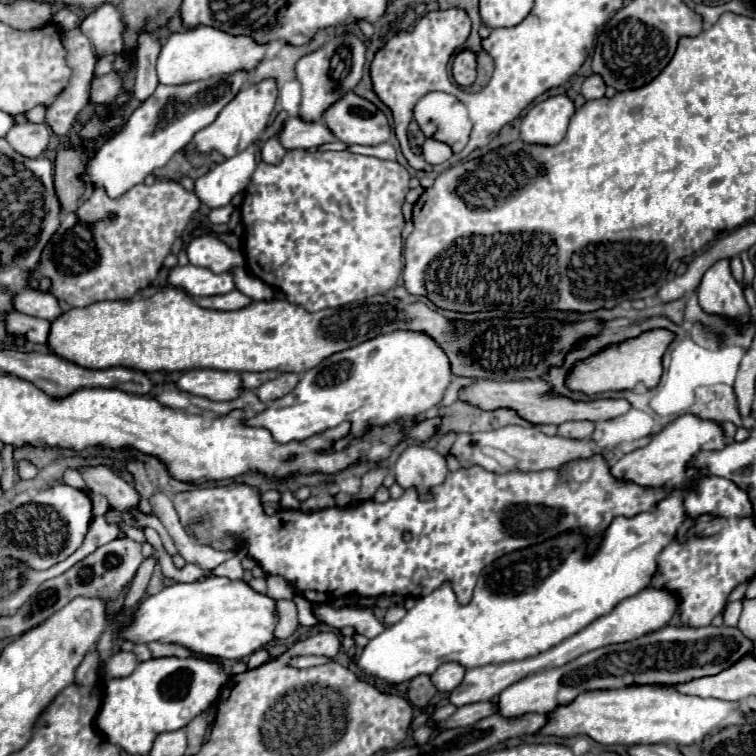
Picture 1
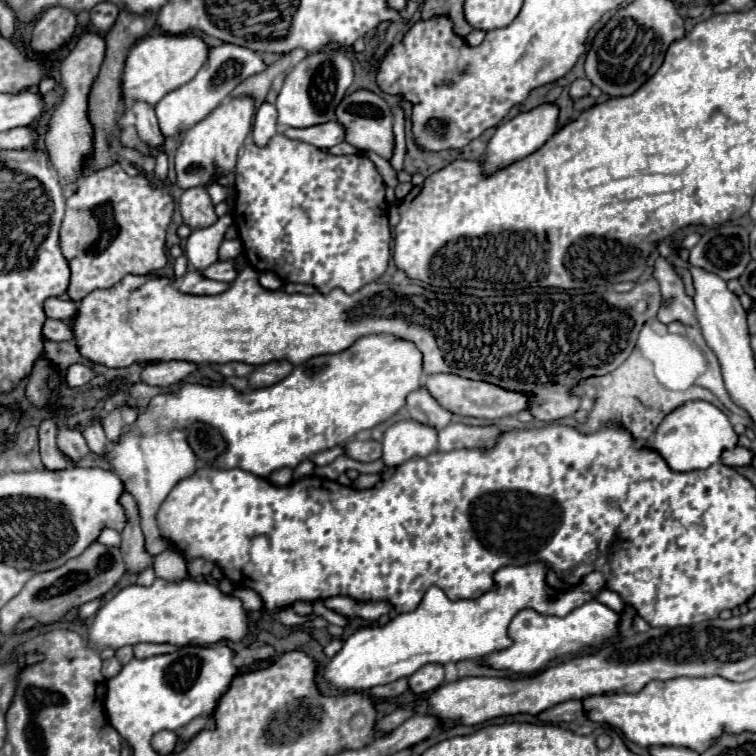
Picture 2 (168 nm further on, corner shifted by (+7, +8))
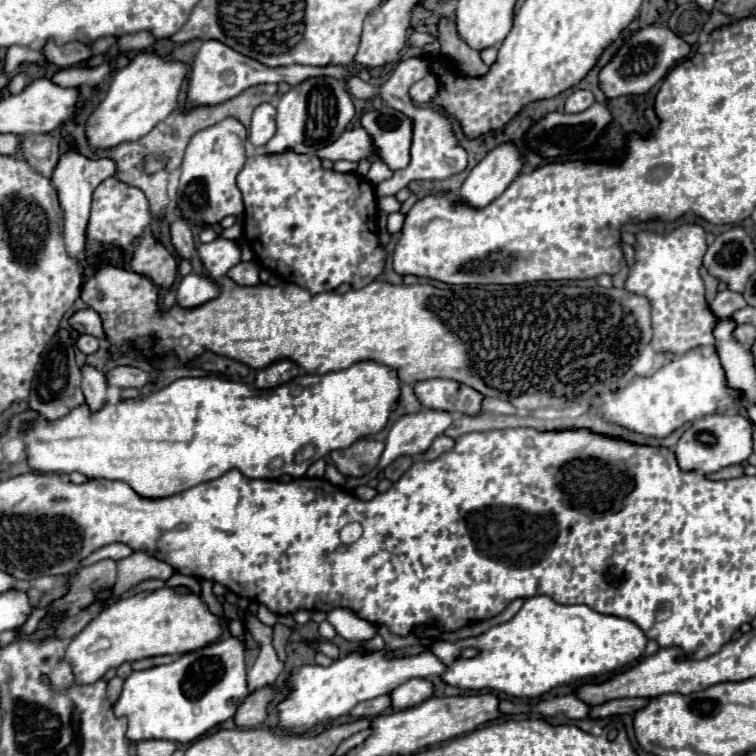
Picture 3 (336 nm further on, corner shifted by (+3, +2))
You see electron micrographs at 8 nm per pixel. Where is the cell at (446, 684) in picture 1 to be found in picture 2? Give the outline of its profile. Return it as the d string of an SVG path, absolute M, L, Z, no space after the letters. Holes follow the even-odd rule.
M425 664L413 676L407 678L409 690L417 696L433 692L435 688L439 688L443 684L443 676L445 676L445 670L441 664Z

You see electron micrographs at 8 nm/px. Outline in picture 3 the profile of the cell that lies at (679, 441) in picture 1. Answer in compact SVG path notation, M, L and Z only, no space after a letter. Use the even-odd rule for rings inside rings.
M709 414L701 420L695 420L679 438L675 446L677 464L681 470L703 470L703 474L713 474L731 464L743 464L751 456L751 422L741 416Z

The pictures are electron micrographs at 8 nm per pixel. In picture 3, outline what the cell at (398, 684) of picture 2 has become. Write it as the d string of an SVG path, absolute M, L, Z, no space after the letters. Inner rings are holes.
M383 694L383 696L377 696L373 700L365 700L365 702L359 702L353 710L351 710L351 716L357 716L357 718L377 718L381 716L383 712L391 710L391 696L389 694Z

